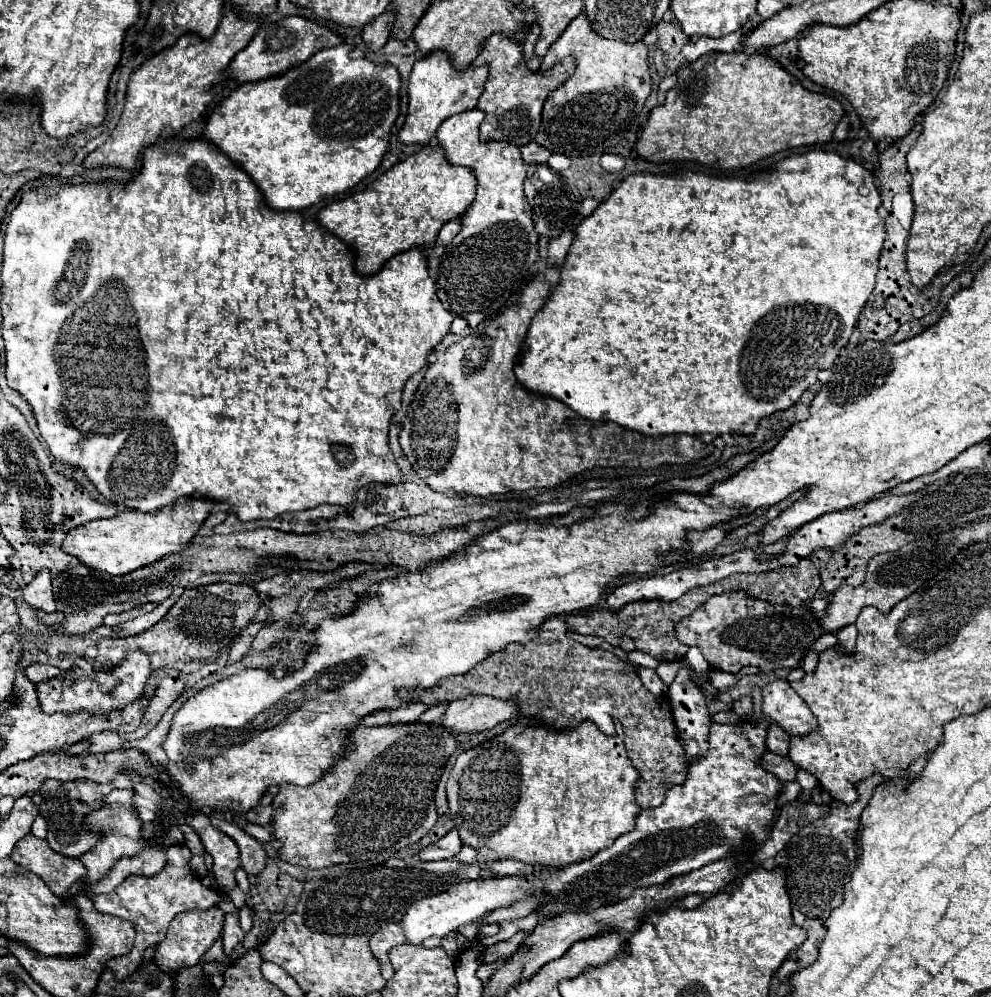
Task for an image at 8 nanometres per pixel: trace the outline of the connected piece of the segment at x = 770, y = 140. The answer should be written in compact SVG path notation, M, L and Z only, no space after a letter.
M738 51L710 53L704 55L704 59L680 67L676 75L678 85L668 91L666 103L662 107L654 107L650 111L640 139L636 141L638 157L650 163L694 161L706 167L716 167L720 171L744 169L786 149L830 141L844 113L840 101L804 89L768 55L746 55Z

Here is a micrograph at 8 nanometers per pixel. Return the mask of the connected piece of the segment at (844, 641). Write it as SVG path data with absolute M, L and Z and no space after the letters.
M846 625L842 627L836 635L838 635L838 643L846 649L846 651L854 651L854 643L856 643L856 625Z

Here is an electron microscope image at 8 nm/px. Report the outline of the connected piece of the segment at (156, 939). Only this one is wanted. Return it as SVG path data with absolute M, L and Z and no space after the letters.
M186 845L162 847L162 851L166 855L166 865L164 865L164 871L160 871L158 875L154 875L154 877L130 875L120 883L118 889L114 889L112 893L106 893L106 895L96 895L92 891L86 891L86 897L94 903L94 909L98 913L106 913L106 915L114 915L118 919L130 921L136 929L136 939L134 939L132 951L128 951L122 957L114 957L106 963L106 969L110 969L118 981L124 981L136 969L138 949L144 951L162 941L164 931L166 931L164 927L170 925L174 915L178 915L182 911L190 911L190 909L214 909L222 901L220 893L204 887L200 883L200 879L196 879L196 875L190 871L188 861L190 861L192 853Z

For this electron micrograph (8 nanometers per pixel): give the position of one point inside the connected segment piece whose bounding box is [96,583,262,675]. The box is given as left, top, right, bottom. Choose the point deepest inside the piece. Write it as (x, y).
(204, 620)

